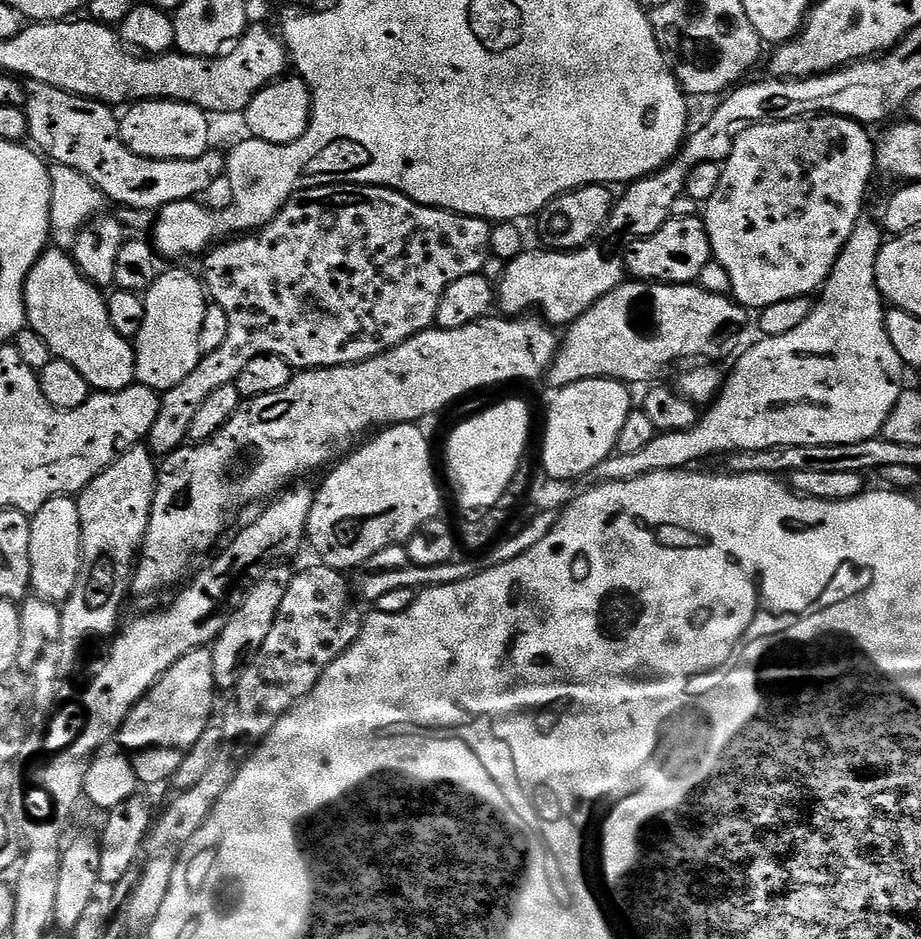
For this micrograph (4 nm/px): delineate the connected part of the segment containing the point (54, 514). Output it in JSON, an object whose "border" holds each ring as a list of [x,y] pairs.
{"border":[[[55,496],[30,516],[31,591],[44,600],[63,602],[70,598],[80,573],[82,530],[78,506],[72,496]]]}

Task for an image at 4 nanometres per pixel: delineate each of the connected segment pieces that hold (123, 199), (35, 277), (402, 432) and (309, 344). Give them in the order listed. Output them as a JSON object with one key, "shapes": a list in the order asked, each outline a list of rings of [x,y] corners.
{"shapes":[[[[37,80],[27,81],[23,85],[23,89],[24,102],[22,107],[28,119],[31,143],[53,165],[61,164],[80,171],[111,203],[113,200],[114,203],[121,204],[121,209],[136,209],[140,212],[155,213],[157,210],[165,208],[167,204],[173,204],[179,200],[196,200],[219,176],[221,179],[225,175],[225,157],[219,156],[215,150],[203,152],[198,158],[186,158],[185,160],[159,160],[158,158],[146,158],[134,154],[134,150],[130,150],[122,142],[117,113],[112,113],[115,111],[100,100],[76,96],[72,92],[55,88],[46,82],[38,82]]],[[[55,246],[49,247],[34,262],[24,283],[24,309],[28,315],[26,324],[50,346],[53,357],[70,362],[82,378],[86,378],[89,389],[98,392],[117,392],[128,388],[136,380],[136,349],[133,341],[122,338],[114,326],[110,326],[108,301],[97,285],[89,282],[80,273],[80,267],[67,251]]],[[[415,423],[394,424],[377,431],[369,444],[348,456],[315,489],[306,529],[306,540],[317,552],[319,563],[328,568],[353,570],[387,547],[403,545],[423,524],[437,519],[440,512],[440,488],[432,469],[432,448],[424,432]]],[[[327,184],[317,188],[308,188],[305,192],[298,192],[291,200],[284,203],[284,208],[271,222],[262,229],[251,234],[241,235],[233,239],[232,244],[224,252],[224,257],[215,264],[210,258],[204,260],[205,272],[202,277],[211,299],[222,310],[226,310],[226,319],[230,322],[230,330],[226,334],[226,342],[218,346],[218,350],[205,352],[200,357],[198,366],[178,382],[169,392],[163,393],[160,397],[160,409],[158,418],[154,418],[154,426],[148,434],[146,447],[153,457],[163,458],[169,456],[174,450],[183,448],[188,440],[188,431],[198,414],[198,406],[218,390],[218,386],[235,384],[238,374],[242,374],[246,362],[250,358],[258,358],[262,354],[274,354],[282,358],[287,364],[292,365],[296,370],[307,370],[310,368],[333,368],[334,366],[346,366],[366,362],[402,342],[406,338],[414,338],[414,334],[424,332],[433,327],[438,314],[438,302],[442,302],[442,294],[446,294],[446,286],[450,282],[458,282],[458,278],[467,276],[479,276],[485,271],[488,260],[492,256],[490,238],[492,237],[493,225],[489,221],[477,216],[460,216],[456,212],[448,212],[445,208],[431,208],[425,204],[414,202],[409,196],[395,192],[393,188],[379,188],[377,184]]]]}

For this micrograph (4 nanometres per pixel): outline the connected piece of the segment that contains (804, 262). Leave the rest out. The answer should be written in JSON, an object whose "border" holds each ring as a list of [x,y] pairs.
{"border":[[[817,114],[799,120],[765,120],[759,124],[747,125],[735,133],[730,154],[720,170],[718,190],[714,190],[714,194],[710,194],[710,198],[703,205],[702,219],[706,226],[706,234],[710,238],[713,257],[726,269],[726,274],[730,274],[730,295],[737,304],[749,310],[759,310],[766,306],[774,306],[774,302],[784,302],[786,298],[809,297],[823,289],[850,234],[854,234],[854,226],[865,211],[864,199],[868,196],[868,183],[872,180],[872,172],[877,171],[876,144],[868,137],[868,132],[869,129],[865,125],[853,120],[851,116]]]}

